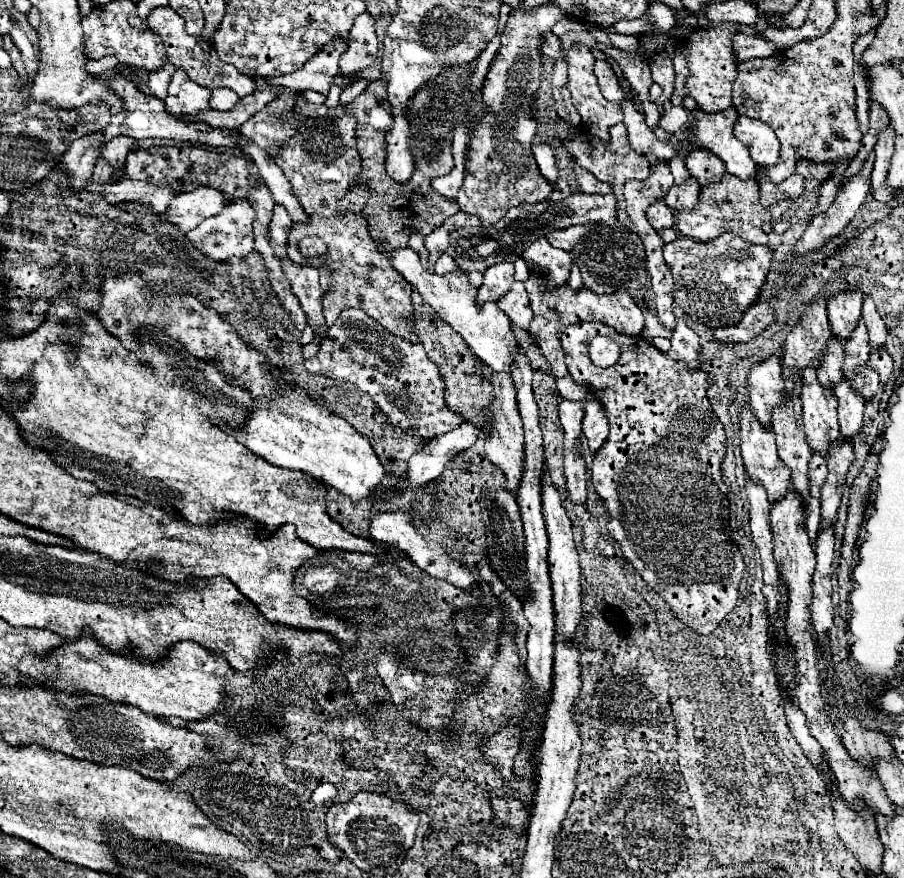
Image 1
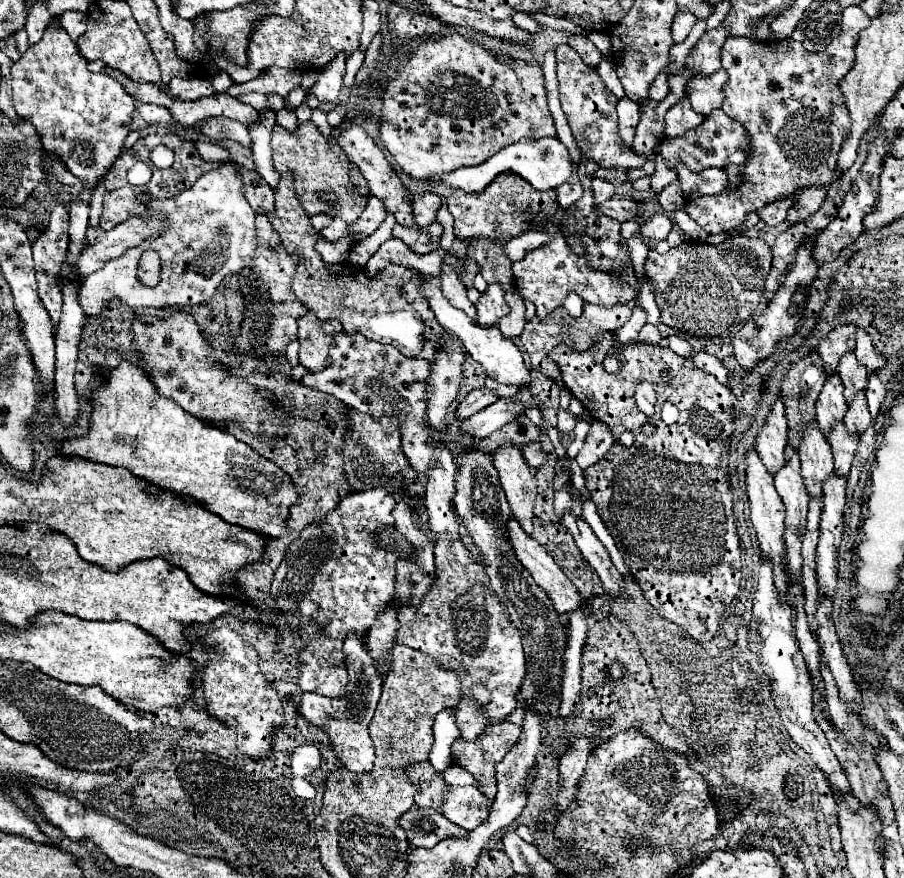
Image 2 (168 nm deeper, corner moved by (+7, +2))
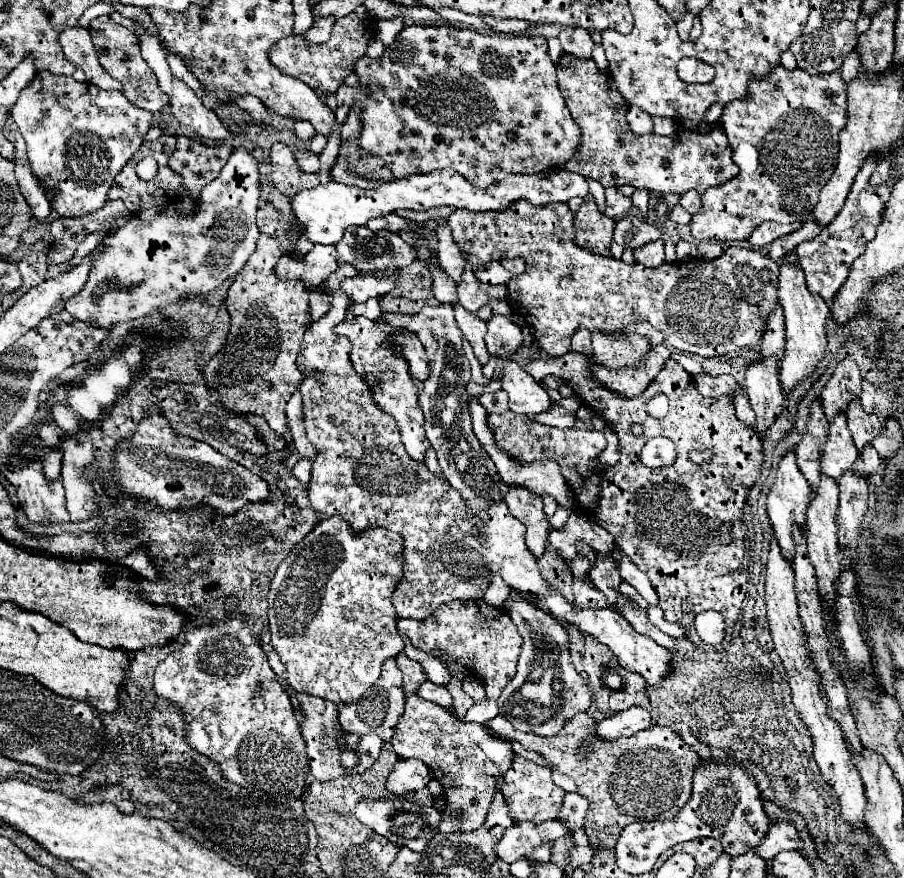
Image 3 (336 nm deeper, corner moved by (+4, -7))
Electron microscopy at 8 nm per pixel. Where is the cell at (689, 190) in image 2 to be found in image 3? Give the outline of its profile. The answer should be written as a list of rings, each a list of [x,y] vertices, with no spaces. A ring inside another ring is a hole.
[[[686,192],[682,198],[680,198],[680,206],[684,210],[688,210],[690,214],[696,214],[700,210],[700,194],[698,192]]]

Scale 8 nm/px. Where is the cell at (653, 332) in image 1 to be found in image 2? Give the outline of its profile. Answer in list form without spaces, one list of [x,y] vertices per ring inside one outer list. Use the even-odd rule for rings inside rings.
[[[669,335],[669,347],[671,347],[677,355],[681,355],[681,357],[687,357],[687,355],[691,353],[691,345],[689,345],[685,339],[677,337],[677,335]]]

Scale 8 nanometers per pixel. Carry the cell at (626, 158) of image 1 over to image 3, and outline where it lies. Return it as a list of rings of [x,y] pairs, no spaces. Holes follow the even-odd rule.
[[[632,106],[628,110],[628,124],[632,128],[634,134],[652,134],[652,116],[648,112],[644,112],[638,106]]]

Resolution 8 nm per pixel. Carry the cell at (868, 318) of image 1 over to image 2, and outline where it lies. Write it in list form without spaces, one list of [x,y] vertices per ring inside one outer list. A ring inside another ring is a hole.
[[[857,327],[857,345],[855,345],[855,355],[861,361],[861,365],[867,367],[867,371],[879,371],[885,363],[885,357],[875,349],[871,343],[869,333],[863,327]]]

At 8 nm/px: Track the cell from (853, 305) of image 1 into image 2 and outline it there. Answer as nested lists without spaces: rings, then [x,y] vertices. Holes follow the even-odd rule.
[[[837,325],[835,329],[829,331],[827,337],[821,339],[819,343],[819,355],[823,359],[825,371],[837,371],[839,359],[845,351],[851,351],[855,343],[855,325]]]

